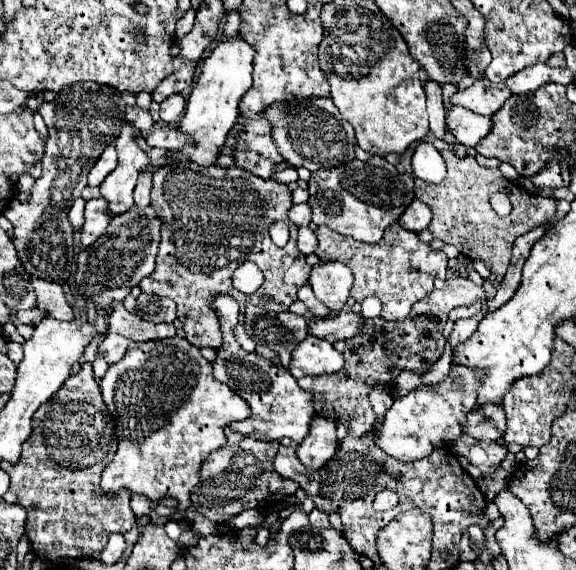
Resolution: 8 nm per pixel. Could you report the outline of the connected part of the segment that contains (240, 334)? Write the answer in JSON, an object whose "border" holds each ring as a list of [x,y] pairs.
{"border":[[[242,324],[236,326],[236,340],[238,340],[238,344],[240,344],[242,350],[246,350],[246,352],[254,352],[256,350],[256,344],[244,334],[244,326]]]}

